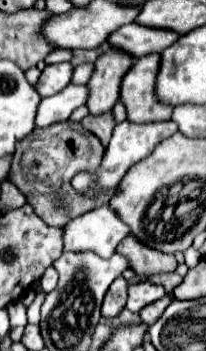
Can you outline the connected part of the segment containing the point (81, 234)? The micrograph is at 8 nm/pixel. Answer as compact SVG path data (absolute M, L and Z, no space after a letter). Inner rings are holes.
M96 208L72 222L64 228L64 252L92 250L104 258L116 252L116 246L124 236L128 236L130 228L120 220L120 216L110 208Z

